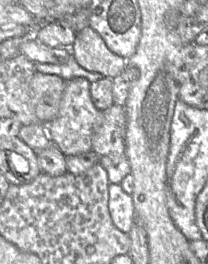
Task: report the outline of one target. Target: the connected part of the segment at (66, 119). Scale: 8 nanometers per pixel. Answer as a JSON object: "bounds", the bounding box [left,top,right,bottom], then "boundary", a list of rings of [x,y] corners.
{"bounds":[45,78,101,157],"boundary":[[[85,78],[66,81],[58,115],[49,123],[45,123],[45,129],[51,143],[66,157],[89,152],[92,149],[93,129],[101,111],[94,106],[91,100],[90,84]]]}

